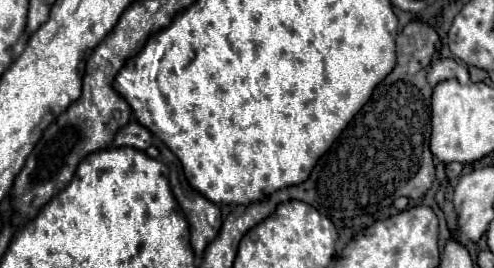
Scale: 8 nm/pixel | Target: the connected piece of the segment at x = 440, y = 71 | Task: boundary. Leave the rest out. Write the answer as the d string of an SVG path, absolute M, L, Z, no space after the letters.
M439 58L431 64L431 70L427 72L427 82L431 86L437 86L443 80L457 78L461 84L469 84L469 72L463 62L457 62L453 58Z

